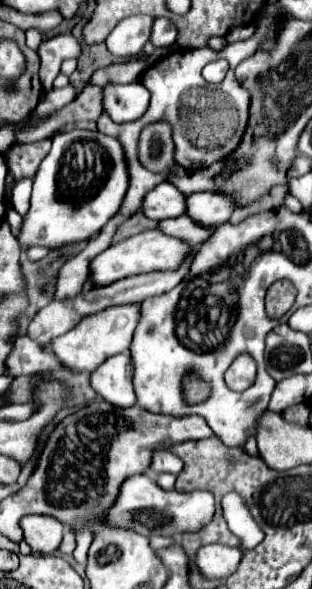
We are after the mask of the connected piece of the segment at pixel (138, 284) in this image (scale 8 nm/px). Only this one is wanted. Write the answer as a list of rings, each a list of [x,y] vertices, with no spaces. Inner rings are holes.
[[[184,265],[184,269],[178,269],[176,273],[146,273],[144,277],[126,277],[126,279],[120,279],[112,285],[106,285],[106,287],[98,287],[98,289],[92,289],[88,293],[80,293],[76,297],[70,297],[70,299],[54,299],[50,301],[44,309],[40,309],[36,313],[36,317],[30,321],[30,327],[28,327],[28,337],[32,341],[36,341],[38,345],[50,349],[52,347],[52,341],[64,333],[68,333],[70,329],[74,329],[78,325],[80,319],[92,315],[92,313],[98,313],[98,311],[104,311],[112,305],[126,305],[126,303],[142,303],[144,299],[148,297],[156,297],[156,295],[162,295],[162,293],[168,293],[170,289],[174,289],[182,277],[186,275],[190,265]]]

